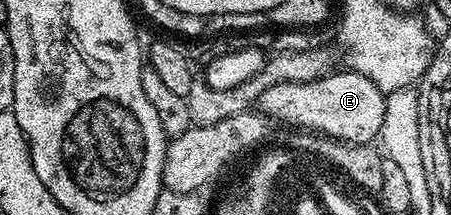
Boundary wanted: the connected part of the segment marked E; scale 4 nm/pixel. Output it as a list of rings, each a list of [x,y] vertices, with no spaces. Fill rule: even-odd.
[[[335,70],[313,82],[285,82],[271,86],[259,95],[257,108],[280,125],[309,128],[310,133],[322,134],[348,145],[370,145],[381,130],[386,101],[386,95],[364,74]]]

